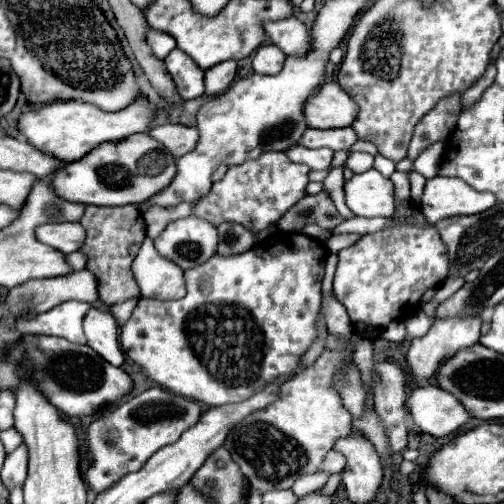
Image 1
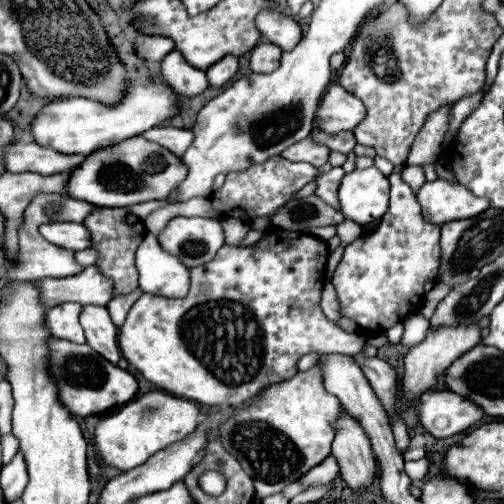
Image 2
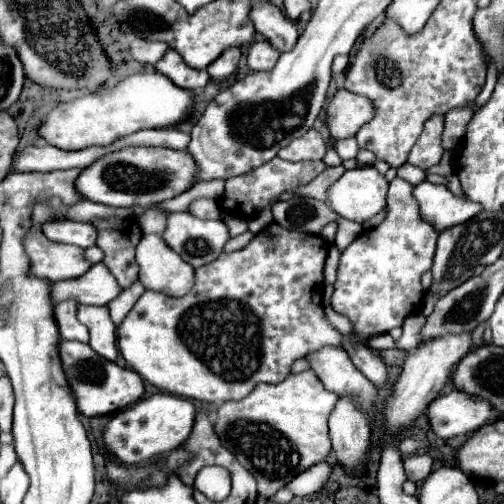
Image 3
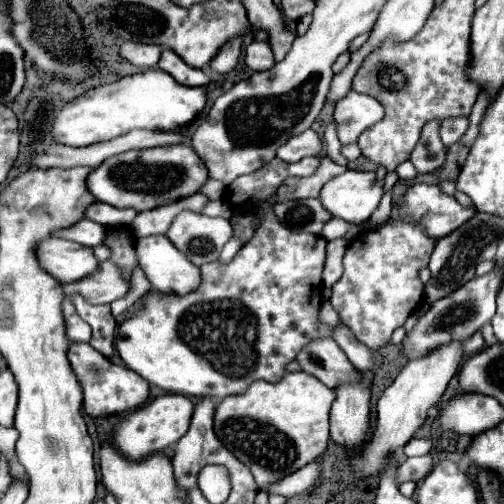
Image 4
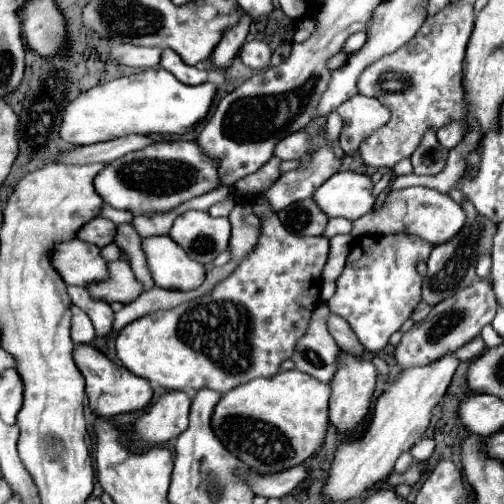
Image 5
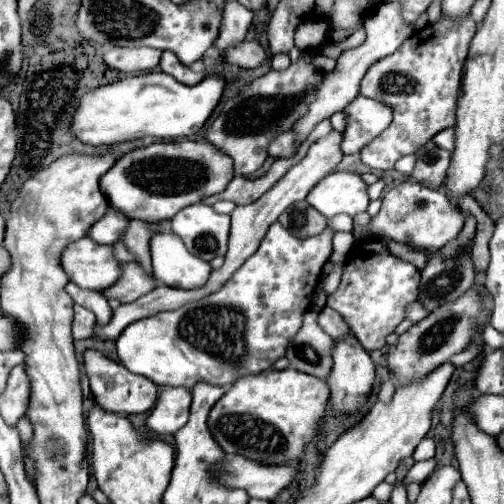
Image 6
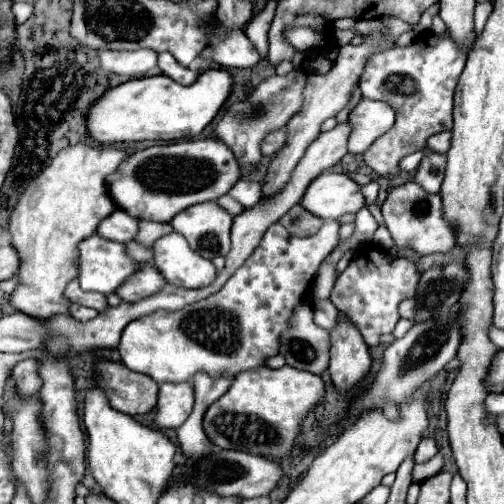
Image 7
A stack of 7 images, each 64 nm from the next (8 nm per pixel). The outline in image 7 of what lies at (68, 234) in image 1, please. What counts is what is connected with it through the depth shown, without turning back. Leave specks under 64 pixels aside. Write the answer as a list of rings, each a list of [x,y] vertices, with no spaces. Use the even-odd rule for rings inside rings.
[[[118,208],[112,216],[108,216],[104,220],[104,224],[100,224],[98,234],[104,238],[110,238],[110,240],[116,240],[116,242],[130,242],[136,238],[140,222],[142,222],[140,218]]]

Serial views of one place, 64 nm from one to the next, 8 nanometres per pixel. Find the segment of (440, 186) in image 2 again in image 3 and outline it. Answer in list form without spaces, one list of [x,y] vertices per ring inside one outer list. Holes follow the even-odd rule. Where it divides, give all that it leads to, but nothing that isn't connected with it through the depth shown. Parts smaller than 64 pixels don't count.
[[[428,180],[416,184],[412,196],[420,206],[422,220],[432,224],[436,232],[462,224],[482,210],[480,204],[468,198],[456,198],[446,186],[436,186]]]

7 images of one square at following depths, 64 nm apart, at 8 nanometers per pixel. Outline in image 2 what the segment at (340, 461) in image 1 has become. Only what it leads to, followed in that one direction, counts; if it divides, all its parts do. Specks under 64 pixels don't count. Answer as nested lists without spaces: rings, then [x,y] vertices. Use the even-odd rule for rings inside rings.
[[[328,456],[324,462],[320,462],[316,468],[312,468],[310,472],[306,472],[298,482],[304,486],[304,488],[316,488],[316,486],[324,486],[328,482],[334,480],[334,476],[338,474],[338,464],[336,464],[336,458],[334,456]]]

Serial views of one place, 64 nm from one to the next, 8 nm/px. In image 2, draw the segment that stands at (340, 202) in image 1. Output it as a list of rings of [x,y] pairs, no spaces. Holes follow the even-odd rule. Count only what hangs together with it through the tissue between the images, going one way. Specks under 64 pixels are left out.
[[[332,168],[328,172],[324,172],[322,176],[316,178],[316,196],[322,198],[326,204],[338,208],[338,200],[336,200],[336,192],[338,192],[338,184],[344,176],[342,168]]]

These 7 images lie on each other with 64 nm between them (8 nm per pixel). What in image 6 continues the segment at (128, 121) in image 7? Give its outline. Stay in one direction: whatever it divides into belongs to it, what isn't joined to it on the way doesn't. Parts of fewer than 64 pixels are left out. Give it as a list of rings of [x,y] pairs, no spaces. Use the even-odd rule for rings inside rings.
[[[164,72],[128,76],[88,92],[76,108],[70,132],[92,146],[140,140],[146,136],[160,140],[186,138],[206,124],[222,98],[224,84],[224,78],[218,74],[206,76],[196,86],[184,86]]]

